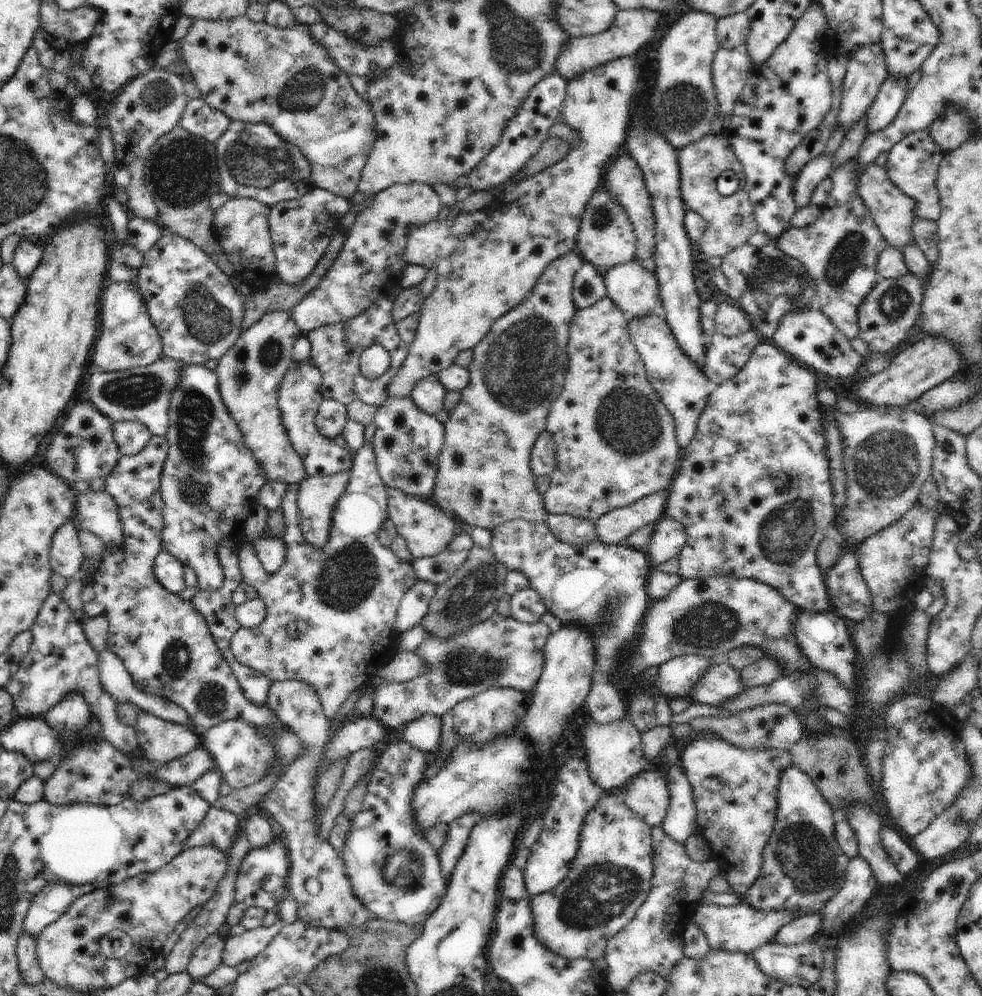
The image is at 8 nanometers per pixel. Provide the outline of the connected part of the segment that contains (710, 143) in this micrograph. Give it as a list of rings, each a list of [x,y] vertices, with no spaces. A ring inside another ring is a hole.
[[[709,133],[704,136],[698,142],[688,144],[685,148],[682,148],[677,156],[679,165],[679,174],[681,179],[681,196],[686,207],[686,210],[692,210],[702,216],[705,221],[706,227],[702,237],[695,245],[703,254],[706,254],[708,258],[724,258],[726,254],[729,254],[732,250],[743,246],[748,243],[750,237],[757,233],[757,223],[754,215],[753,205],[749,202],[747,191],[744,188],[745,175],[743,174],[743,168],[741,163],[736,159],[732,144],[726,133],[714,135]],[[725,170],[732,170],[736,174],[736,177],[740,179],[740,186],[732,196],[722,196],[717,190],[717,179],[719,175]]]

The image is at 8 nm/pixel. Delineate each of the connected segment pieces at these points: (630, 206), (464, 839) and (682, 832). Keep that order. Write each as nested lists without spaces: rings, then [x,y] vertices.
[[[622,152],[606,172],[602,186],[622,204],[634,226],[637,239],[636,259],[652,258],[656,251],[654,210],[642,170],[638,164],[629,155]]]
[[[467,813],[448,825],[447,840],[438,854],[441,860],[441,874],[450,881],[456,864],[462,859],[462,854],[468,845],[472,828],[479,822],[479,816]]]
[[[672,766],[668,772],[667,782],[671,800],[661,828],[669,838],[684,844],[692,834],[697,834],[699,829],[693,791],[684,770],[676,766]]]

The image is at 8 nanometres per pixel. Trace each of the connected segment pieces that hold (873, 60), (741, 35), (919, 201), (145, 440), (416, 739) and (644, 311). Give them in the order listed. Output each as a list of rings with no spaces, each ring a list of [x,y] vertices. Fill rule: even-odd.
[[[880,43],[862,46],[849,58],[843,81],[841,110],[837,119],[838,125],[842,126],[845,132],[848,132],[854,124],[858,123],[858,120],[867,114],[888,76],[886,56]]]
[[[745,11],[718,20],[716,35],[724,49],[742,48],[748,39],[751,19]]]
[[[925,129],[907,135],[889,151],[889,154],[884,168],[890,181],[905,196],[915,201],[917,217],[937,222],[941,216],[941,207],[936,180],[944,152],[933,143],[929,131]]]
[[[119,421],[114,423],[113,436],[121,455],[128,457],[142,452],[153,438],[150,430],[139,421]]]
[[[425,715],[410,722],[402,730],[402,741],[423,752],[434,754],[441,746],[442,717]]]
[[[636,260],[603,271],[603,278],[607,296],[626,316],[628,322],[636,316],[644,317],[650,313],[661,313],[662,302],[659,298],[659,287],[655,274],[648,272]]]

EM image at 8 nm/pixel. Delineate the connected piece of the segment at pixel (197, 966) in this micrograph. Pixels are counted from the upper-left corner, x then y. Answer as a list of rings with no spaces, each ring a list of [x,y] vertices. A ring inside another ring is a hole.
[[[221,931],[208,936],[192,954],[186,969],[187,974],[194,980],[206,978],[223,962],[223,951],[228,935]]]

